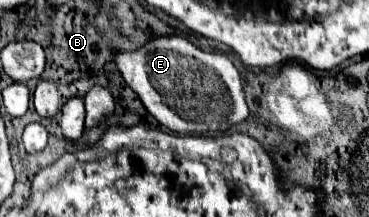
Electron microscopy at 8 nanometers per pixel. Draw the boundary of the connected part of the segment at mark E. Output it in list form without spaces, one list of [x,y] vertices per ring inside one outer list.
[[[155,36],[139,50],[113,48],[113,60],[127,86],[141,98],[149,114],[173,132],[225,132],[249,116],[241,78],[233,62],[221,54],[199,50],[183,36]]]

